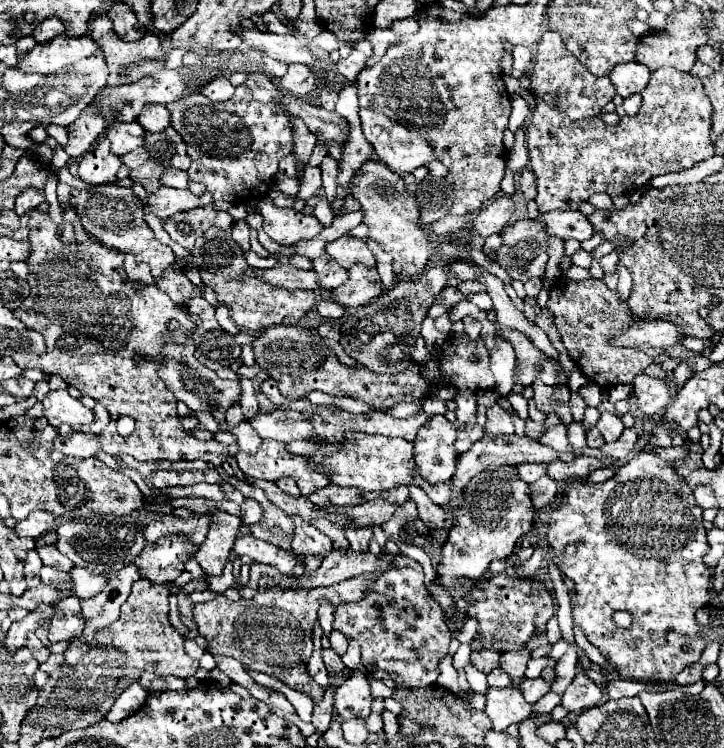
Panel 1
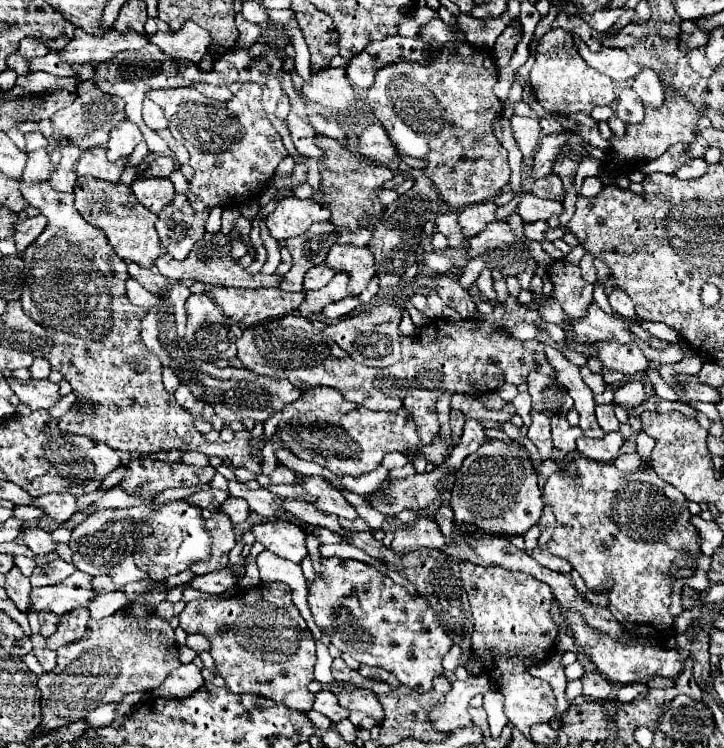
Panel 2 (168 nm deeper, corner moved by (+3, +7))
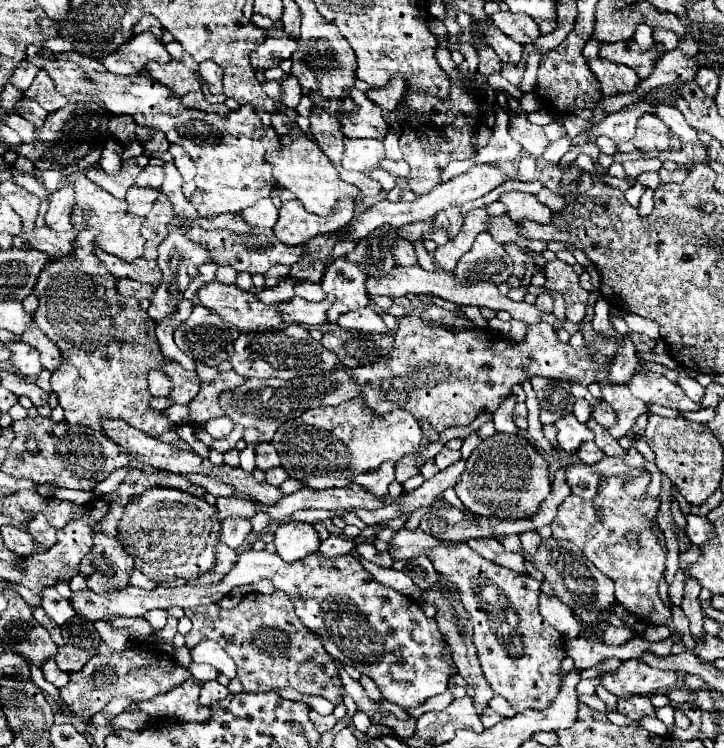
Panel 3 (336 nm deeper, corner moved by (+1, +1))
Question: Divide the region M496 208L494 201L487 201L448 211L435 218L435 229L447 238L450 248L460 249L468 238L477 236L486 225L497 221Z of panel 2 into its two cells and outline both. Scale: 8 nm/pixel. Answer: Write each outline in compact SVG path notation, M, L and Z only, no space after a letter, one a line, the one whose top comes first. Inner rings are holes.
M487 201L464 206L463 209L458 210L458 224L463 236L468 240L482 232L489 223L497 221L496 208L498 207L494 201Z
M458 210L441 214L435 218L434 222L436 231L447 238L450 248L460 249L465 246L467 239L461 233L461 228L458 224Z

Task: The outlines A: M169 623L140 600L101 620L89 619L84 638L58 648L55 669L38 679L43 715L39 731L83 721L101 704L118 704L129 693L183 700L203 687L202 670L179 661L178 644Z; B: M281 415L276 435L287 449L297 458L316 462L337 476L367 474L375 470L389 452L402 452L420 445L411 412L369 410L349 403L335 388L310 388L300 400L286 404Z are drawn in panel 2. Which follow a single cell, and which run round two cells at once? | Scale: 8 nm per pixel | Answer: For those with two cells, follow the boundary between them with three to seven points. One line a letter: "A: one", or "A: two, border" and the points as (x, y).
A: two, border (182, 665), (174, 669), (149, 694)
B: one

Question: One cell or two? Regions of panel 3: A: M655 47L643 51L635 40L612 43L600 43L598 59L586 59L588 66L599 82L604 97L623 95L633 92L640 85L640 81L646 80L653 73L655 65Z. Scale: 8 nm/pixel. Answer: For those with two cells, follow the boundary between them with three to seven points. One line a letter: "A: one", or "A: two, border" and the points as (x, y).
A: two, border (599, 58), (627, 65), (636, 73), (640, 80)

